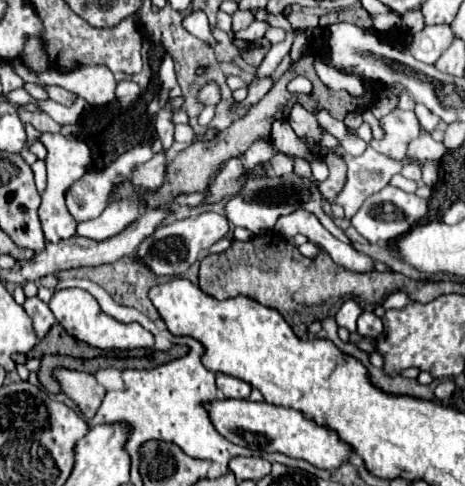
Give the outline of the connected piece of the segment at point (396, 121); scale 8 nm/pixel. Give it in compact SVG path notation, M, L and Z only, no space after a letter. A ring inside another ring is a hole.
M395 107L389 115L381 119L381 127L385 129L385 139L371 141L369 145L375 151L385 153L387 157L393 157L395 161L401 161L405 157L409 141L419 137L419 121L415 113Z

